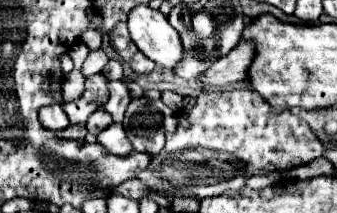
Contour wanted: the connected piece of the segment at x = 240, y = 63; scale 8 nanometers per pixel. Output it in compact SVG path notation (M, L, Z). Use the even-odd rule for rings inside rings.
M240 41L228 55L220 57L218 61L214 61L200 77L198 81L208 87L222 87L226 83L234 83L234 81L244 81L248 77L248 65L252 63L254 51L252 51L252 43L248 41Z

